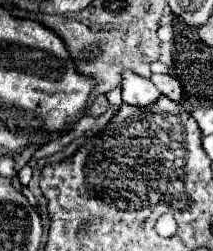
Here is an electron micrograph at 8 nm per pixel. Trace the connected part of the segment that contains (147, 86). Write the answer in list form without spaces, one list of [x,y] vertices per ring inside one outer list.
[[[125,69],[121,73],[121,95],[123,103],[145,107],[147,103],[155,103],[155,99],[159,99],[159,89],[149,79]]]

